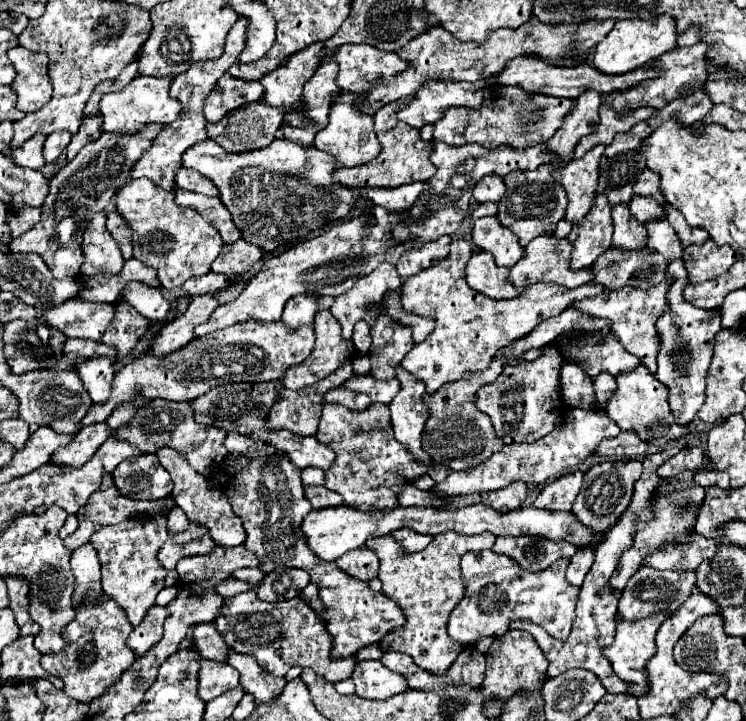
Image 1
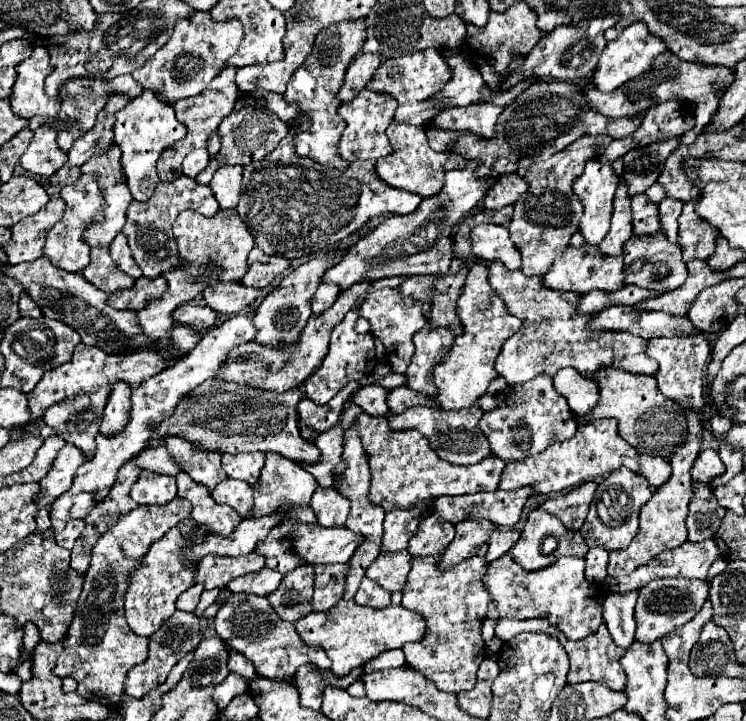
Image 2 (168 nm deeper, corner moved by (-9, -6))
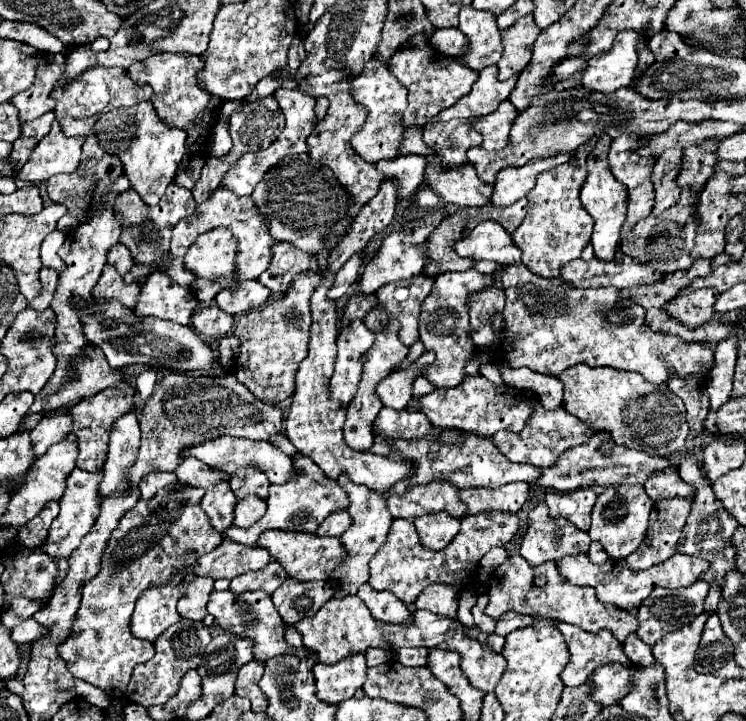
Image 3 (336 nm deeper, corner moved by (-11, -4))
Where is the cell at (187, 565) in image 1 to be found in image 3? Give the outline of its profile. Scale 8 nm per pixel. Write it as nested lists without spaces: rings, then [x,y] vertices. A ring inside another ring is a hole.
[[[222,541],[214,551],[200,557],[198,575],[212,579],[234,579],[236,575],[258,571],[270,563],[268,549],[244,547],[234,541]]]

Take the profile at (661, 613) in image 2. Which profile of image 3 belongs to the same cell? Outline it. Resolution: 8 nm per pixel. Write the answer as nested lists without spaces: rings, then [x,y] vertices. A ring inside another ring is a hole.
[[[696,581],[696,583],[692,583],[688,587],[680,587],[680,589],[670,589],[670,587],[652,589],[652,593],[638,607],[638,613],[636,613],[636,619],[638,619],[636,635],[644,643],[654,645],[664,633],[672,633],[672,631],[688,625],[696,615],[700,615],[704,611],[704,599],[708,595],[708,587],[710,585],[706,581]]]

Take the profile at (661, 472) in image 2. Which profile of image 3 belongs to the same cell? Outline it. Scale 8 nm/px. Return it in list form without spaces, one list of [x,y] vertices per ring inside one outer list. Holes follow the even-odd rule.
[[[674,467],[652,473],[644,483],[644,489],[652,501],[662,501],[668,497],[694,497],[694,489],[680,479]]]

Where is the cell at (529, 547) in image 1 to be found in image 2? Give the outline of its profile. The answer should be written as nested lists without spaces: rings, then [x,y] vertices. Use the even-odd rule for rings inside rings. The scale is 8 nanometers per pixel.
[[[534,509],[534,511],[530,511],[528,521],[526,521],[522,533],[520,533],[520,539],[512,547],[510,553],[514,555],[518,565],[524,567],[526,571],[538,571],[538,569],[548,567],[550,563],[554,563],[558,557],[564,557],[564,555],[584,557],[588,553],[588,547],[586,547],[582,535],[578,531],[566,529],[564,523],[556,515],[550,515],[542,509]]]

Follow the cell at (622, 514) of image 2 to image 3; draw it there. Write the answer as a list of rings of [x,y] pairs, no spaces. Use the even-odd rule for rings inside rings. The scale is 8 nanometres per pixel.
[[[610,485],[596,499],[588,535],[592,541],[598,541],[612,559],[624,559],[628,553],[636,551],[638,545],[644,541],[648,515],[654,505],[652,499],[648,499],[648,493],[644,491],[644,485]]]

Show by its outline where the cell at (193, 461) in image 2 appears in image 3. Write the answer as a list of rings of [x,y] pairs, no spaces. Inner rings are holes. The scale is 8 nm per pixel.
[[[226,479],[218,481],[218,485],[208,489],[200,505],[208,513],[216,531],[222,533],[226,525],[232,525],[232,509],[236,505],[236,495],[232,493]]]

